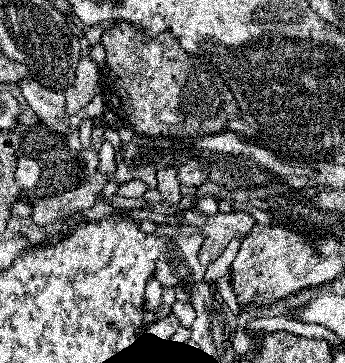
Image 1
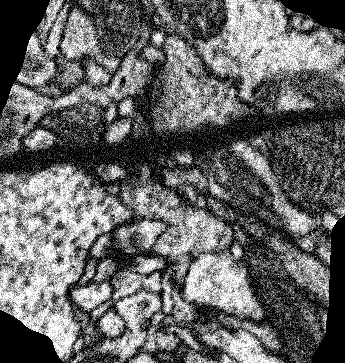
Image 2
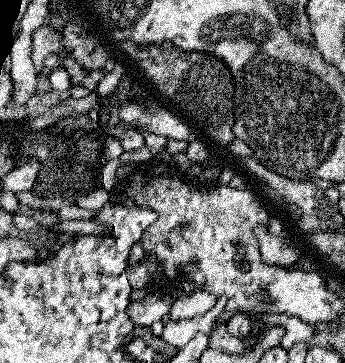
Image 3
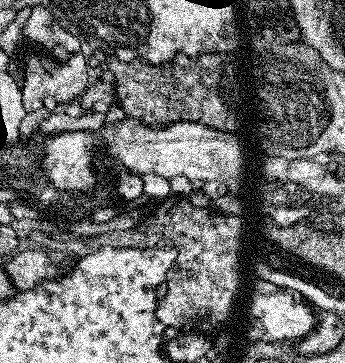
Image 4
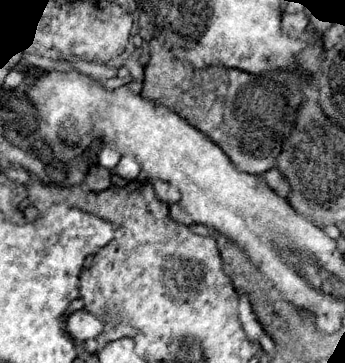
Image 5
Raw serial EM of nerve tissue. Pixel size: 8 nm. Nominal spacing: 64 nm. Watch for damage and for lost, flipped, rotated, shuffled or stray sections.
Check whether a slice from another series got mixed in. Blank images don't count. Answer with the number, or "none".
none

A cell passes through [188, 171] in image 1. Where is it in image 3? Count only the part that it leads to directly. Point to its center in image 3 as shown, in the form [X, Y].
[198, 155]

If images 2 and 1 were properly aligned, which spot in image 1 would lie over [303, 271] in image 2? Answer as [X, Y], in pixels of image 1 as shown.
[333, 213]

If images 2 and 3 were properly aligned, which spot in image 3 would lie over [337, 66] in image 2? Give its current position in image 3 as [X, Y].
[270, 0]

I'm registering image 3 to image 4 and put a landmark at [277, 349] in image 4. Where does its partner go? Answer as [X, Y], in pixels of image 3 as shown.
[287, 336]

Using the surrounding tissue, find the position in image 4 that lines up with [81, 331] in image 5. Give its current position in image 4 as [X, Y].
[185, 358]

